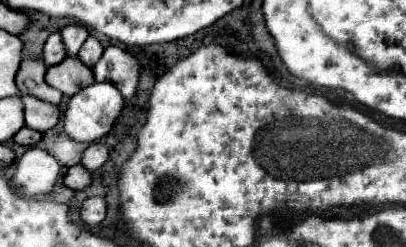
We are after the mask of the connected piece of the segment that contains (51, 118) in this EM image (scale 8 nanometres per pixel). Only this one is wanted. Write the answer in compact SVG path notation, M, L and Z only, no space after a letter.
M29 95L21 97L21 101L23 101L23 111L25 111L25 125L29 129L45 133L57 125L59 115L61 115L57 105L39 101L39 99L29 97Z

